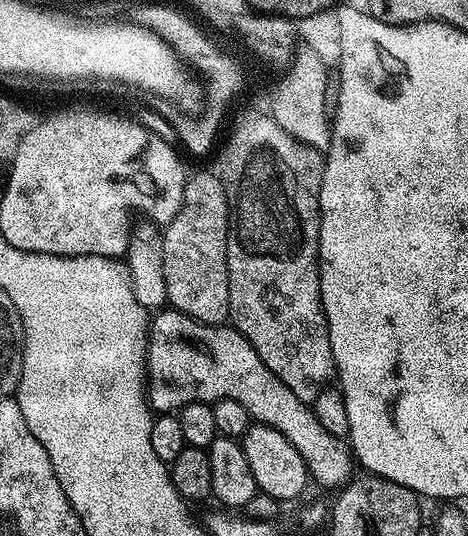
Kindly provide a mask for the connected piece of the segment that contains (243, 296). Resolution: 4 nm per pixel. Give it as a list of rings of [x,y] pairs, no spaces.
[[[290,134],[283,136],[283,146],[269,150],[273,150],[269,164],[261,162],[253,170],[225,170],[219,175],[229,205],[229,322],[247,339],[251,348],[259,352],[259,360],[263,360],[271,372],[275,372],[299,400],[311,404],[319,392],[330,385],[337,368],[331,352],[327,316],[321,303],[321,264],[317,256],[321,227],[319,192],[325,159],[322,151],[295,140]]]

